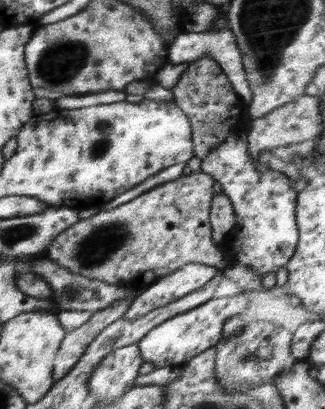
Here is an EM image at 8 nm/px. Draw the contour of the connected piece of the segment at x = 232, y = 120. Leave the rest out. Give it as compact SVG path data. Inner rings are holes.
M201 58L187 65L177 85L170 89L174 102L189 118L192 127L193 156L203 160L223 144L232 133L247 132L242 126L242 116L247 108L243 99L232 89L231 83L220 65L211 58Z

